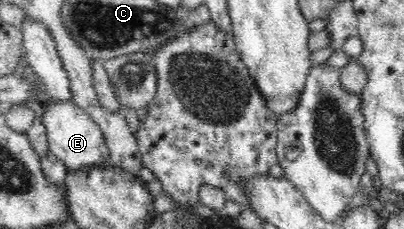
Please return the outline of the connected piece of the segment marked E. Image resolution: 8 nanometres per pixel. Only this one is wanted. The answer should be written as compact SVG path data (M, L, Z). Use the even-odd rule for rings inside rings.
M52 100L42 106L40 123L46 127L49 150L69 170L85 170L86 166L103 165L110 159L100 127L72 100Z

